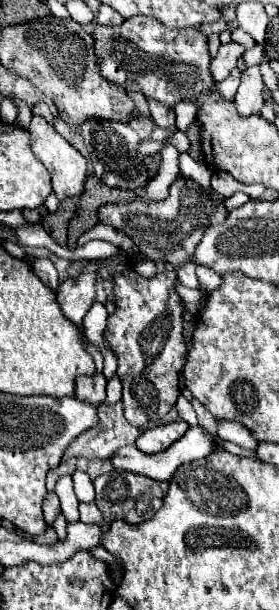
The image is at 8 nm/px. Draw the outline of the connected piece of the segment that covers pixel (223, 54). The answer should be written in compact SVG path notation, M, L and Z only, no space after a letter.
M229 42L229 44L223 44L217 52L217 56L213 58L211 62L211 74L217 82L221 82L223 78L229 76L229 72L235 68L237 60L243 56L245 48L241 44L235 44L235 42Z

